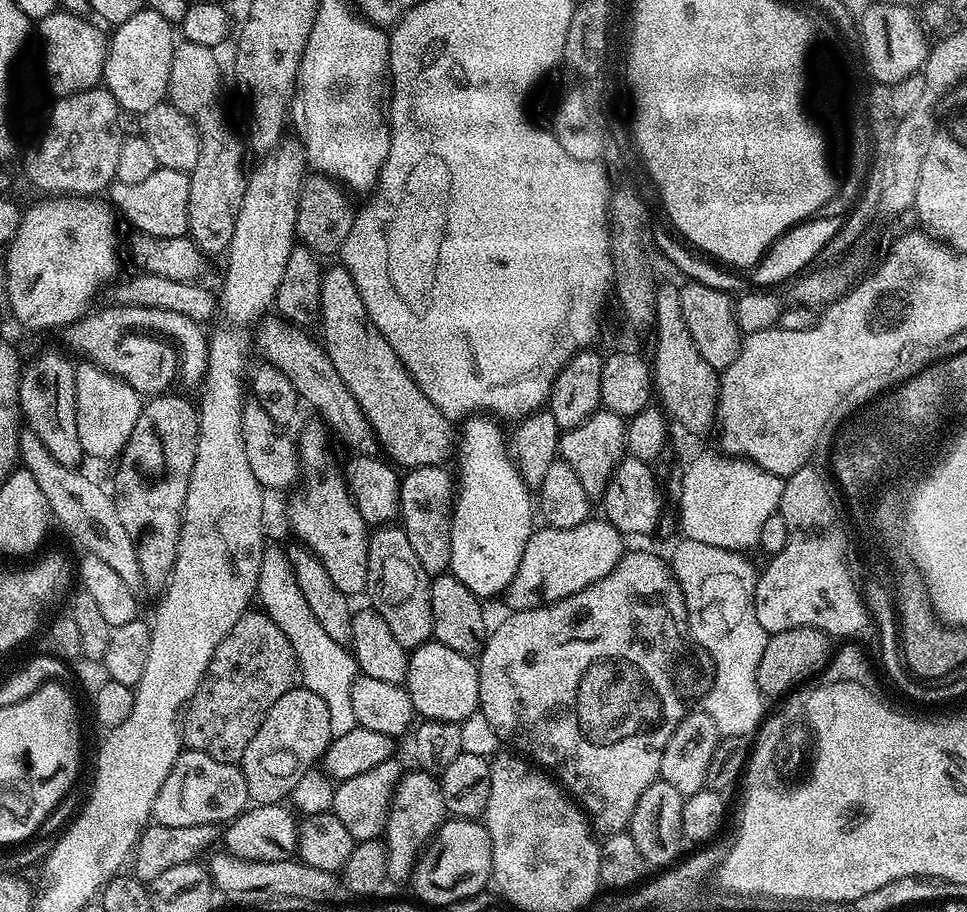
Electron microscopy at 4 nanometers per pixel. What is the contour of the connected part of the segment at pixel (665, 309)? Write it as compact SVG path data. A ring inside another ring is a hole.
M661 287L657 291L657 318L656 318L656 327L654 333L654 343L656 342L656 364L654 360L654 392L658 397L659 403L662 405L663 411L667 413L673 421L676 420L685 428L688 432L708 432L713 431L714 425L718 420L718 401L720 399L720 376L718 375L717 369L710 366L710 362L706 362L706 358L702 358L702 354L698 354L698 346L694 346L694 338L690 338L690 330L686 326L686 322L682 318L682 302L680 301L679 291L674 287L664 288Z

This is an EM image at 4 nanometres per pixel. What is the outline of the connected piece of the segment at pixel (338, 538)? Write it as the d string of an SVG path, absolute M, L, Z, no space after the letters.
M317 423L310 425L301 434L300 440L298 436L302 483L291 493L293 496L292 505L288 508L288 520L300 539L297 541L302 542L303 547L322 562L334 586L338 586L338 590L345 592L349 598L356 598L359 592L361 595L366 589L370 525L362 518L358 506L352 500L352 491L348 488L341 465L340 468L336 465L336 456L328 445L329 433L325 425Z

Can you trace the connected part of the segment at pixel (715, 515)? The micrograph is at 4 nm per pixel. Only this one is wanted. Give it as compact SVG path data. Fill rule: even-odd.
M704 452L701 456L696 456L689 463L685 463L684 477L682 478L682 490L678 494L678 500L680 500L680 524L684 527L683 535L687 539L693 540L694 542L706 542L706 546L718 546L719 548L725 548L731 552L743 553L744 548L755 549L760 542L760 531L762 530L763 524L766 522L766 518L777 515L780 499L782 498L782 490L784 489L784 480L779 476L770 474L766 470L762 470L762 466L758 466L753 460L745 460L739 456L729 456L727 454L719 454L715 456L712 452Z

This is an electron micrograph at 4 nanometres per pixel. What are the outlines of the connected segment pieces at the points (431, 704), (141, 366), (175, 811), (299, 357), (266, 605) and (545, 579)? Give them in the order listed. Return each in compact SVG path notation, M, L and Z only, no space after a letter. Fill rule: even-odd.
M434 638L411 649L406 687L413 713L424 720L460 724L480 707L480 669L473 657L458 654L458 650L450 650Z
M133 304L104 308L101 312L89 311L87 315L76 320L63 329L64 340L87 363L95 365L111 376L117 376L126 382L141 397L151 398L167 393L168 388L177 380L180 384L199 385L203 381L208 369L209 337L199 323L182 314L174 314L170 310L154 310L153 308L139 308Z
M184 750L154 798L152 820L162 826L220 824L234 819L249 804L246 778L237 765L214 762L214 758L206 754Z
M279 314L265 315L260 322L260 329L256 332L256 348L261 356L259 359L282 370L282 374L290 378L297 396L307 407L309 404L322 416L320 418L334 434L336 431L341 442L349 448L349 453L357 456L377 455L382 445L376 440L374 426L370 426L366 414L362 414L362 406L358 406L342 382L338 370L334 370L334 362L330 362L323 343L319 339L311 340L301 325L294 324Z
M265 547L262 566L258 570L256 596L262 611L272 619L274 626L278 626L278 630L282 630L282 634L286 634L286 638L290 638L290 646L294 646L299 683L326 702L326 710L330 710L330 734L334 738L350 734L350 730L358 727L354 705L350 702L350 686L358 675L356 658L345 645L328 637L318 618L314 618L306 598L302 598L302 586L298 586L298 578L283 547Z
M589 518L582 521L580 525L571 526L570 529L541 526L542 528L537 527L533 531L532 537L526 542L526 550L522 550L522 562L518 562L518 570L514 574L514 578L502 593L502 600L509 604L512 612L540 608L544 604L558 602L594 582L606 578L606 574L610 574L610 570L614 570L614 566L626 551L625 537L613 524L609 524L607 519L599 519Z

